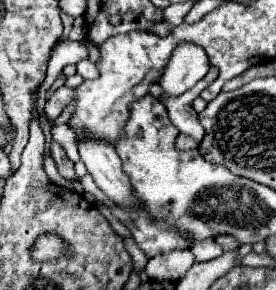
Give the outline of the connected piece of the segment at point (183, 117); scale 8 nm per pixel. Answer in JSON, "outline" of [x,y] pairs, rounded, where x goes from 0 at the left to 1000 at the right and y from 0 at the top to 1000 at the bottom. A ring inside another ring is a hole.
{"outline":[[[764,234],[764,241],[750,248],[750,262],[743,262],[736,276],[721,276],[721,283],[714,283],[692,310],[678,310],[670,324],[656,324],[656,331],[641,331],[641,338],[591,338],[620,421],[649,441],[649,455],[663,455],[663,462],[707,476],[714,490],[736,483],[743,448],[736,448],[736,434],[721,428],[714,386],[699,379],[692,352],[728,324],[736,303],[750,303],[750,297],[779,276],[779,262],[786,262],[786,248]]]}

